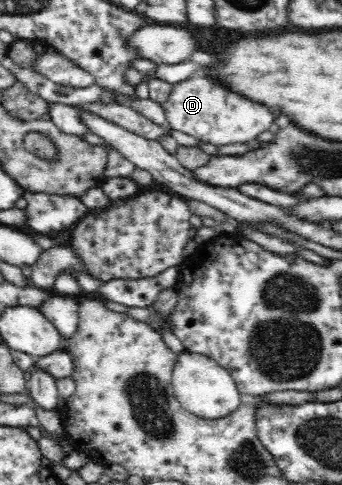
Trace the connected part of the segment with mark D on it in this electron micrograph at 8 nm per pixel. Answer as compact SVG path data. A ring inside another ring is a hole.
M189 77L175 83L172 93L161 106L170 127L217 147L229 143L248 143L263 131L268 131L274 123L270 107L242 97L212 77Z

